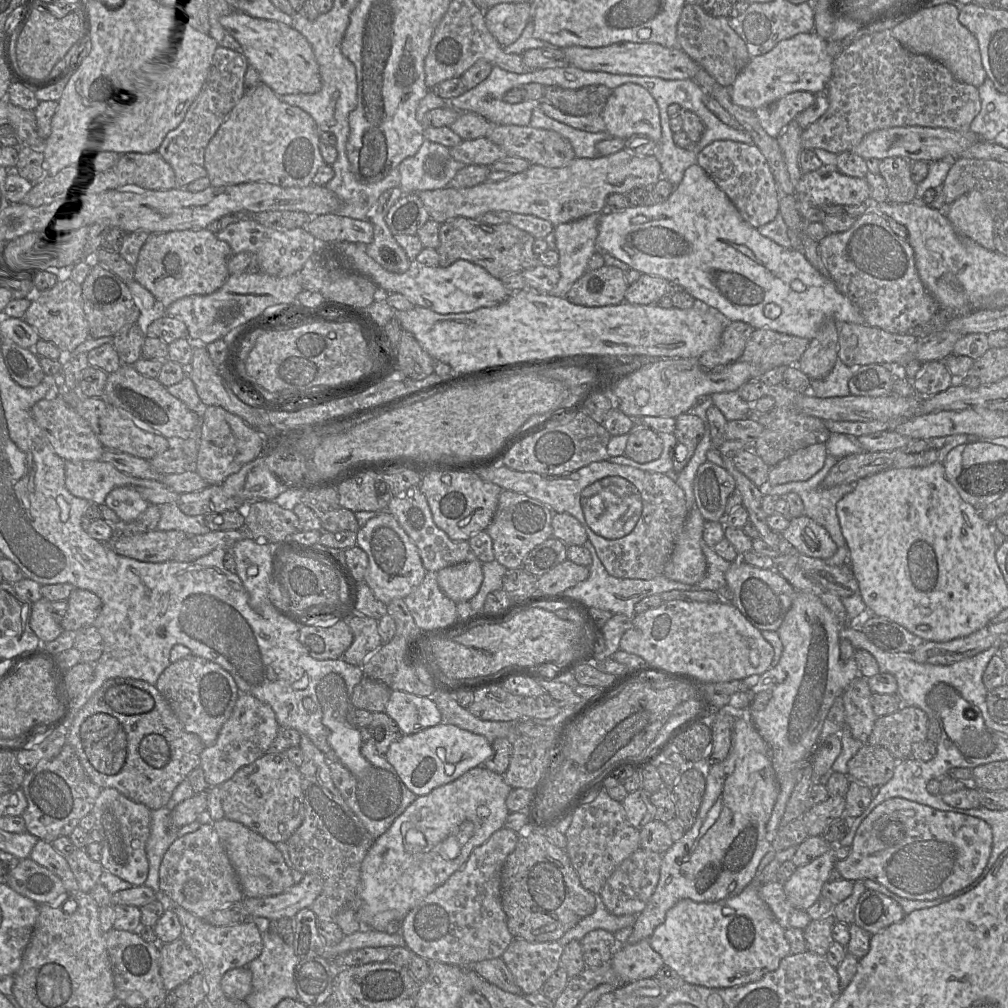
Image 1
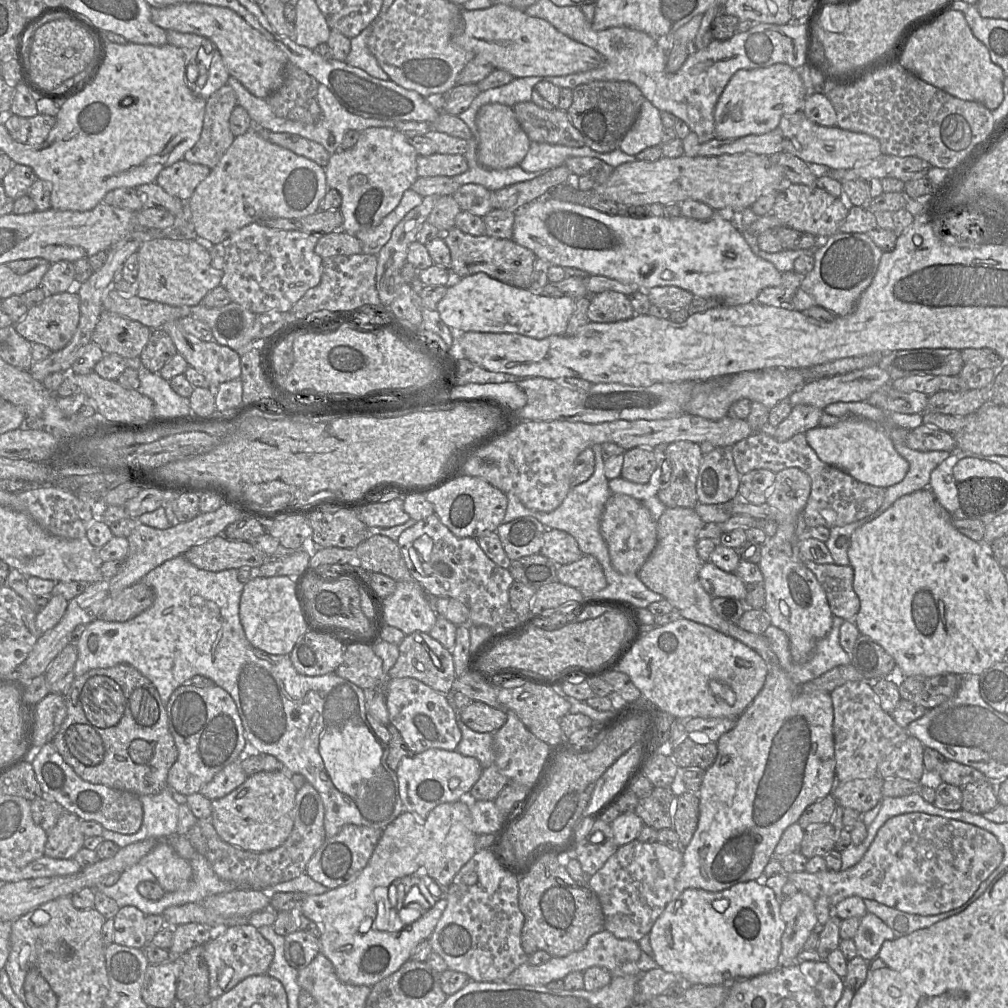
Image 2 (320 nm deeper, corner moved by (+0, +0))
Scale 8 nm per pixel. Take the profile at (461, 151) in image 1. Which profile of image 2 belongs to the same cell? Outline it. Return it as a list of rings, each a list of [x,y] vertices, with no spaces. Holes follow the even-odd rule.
[[[435,153],[417,158],[418,177],[447,176],[453,177],[468,170],[468,163],[461,154]]]

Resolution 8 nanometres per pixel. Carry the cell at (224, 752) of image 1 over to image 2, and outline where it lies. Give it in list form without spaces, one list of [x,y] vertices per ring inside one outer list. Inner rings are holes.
[[[238,759],[219,771],[201,788],[200,793],[211,801],[220,799],[239,787],[247,778],[241,759]]]

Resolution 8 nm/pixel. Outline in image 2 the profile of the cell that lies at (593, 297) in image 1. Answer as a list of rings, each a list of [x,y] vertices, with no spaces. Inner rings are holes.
[[[612,290],[591,295],[588,318],[591,322],[612,323],[635,315],[630,297]]]

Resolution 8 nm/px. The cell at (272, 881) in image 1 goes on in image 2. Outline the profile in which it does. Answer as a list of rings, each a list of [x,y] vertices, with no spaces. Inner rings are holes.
[[[467,799],[455,802],[446,802],[433,808],[425,818],[412,812],[403,811],[385,829],[366,866],[349,883],[334,889],[329,889],[322,894],[307,895],[299,912],[318,923],[322,928],[319,937],[320,952],[333,964],[338,978],[347,984],[366,985],[372,987],[382,979],[396,972],[404,963],[410,960],[413,949],[423,940],[432,935],[443,911],[447,906],[446,891],[460,868],[475,854],[476,834],[471,830],[471,816]]]

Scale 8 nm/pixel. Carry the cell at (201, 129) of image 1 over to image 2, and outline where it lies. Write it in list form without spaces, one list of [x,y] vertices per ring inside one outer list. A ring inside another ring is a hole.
[[[228,84],[207,99],[200,138],[185,153],[184,160],[210,169],[216,167],[235,139],[230,130],[229,119],[236,105],[236,93]]]

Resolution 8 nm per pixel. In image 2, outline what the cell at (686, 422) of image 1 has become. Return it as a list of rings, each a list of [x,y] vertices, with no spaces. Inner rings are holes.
[[[689,441],[668,444],[665,455],[672,467],[670,480],[657,492],[666,508],[693,508],[698,504],[696,481],[703,458],[700,445]]]

